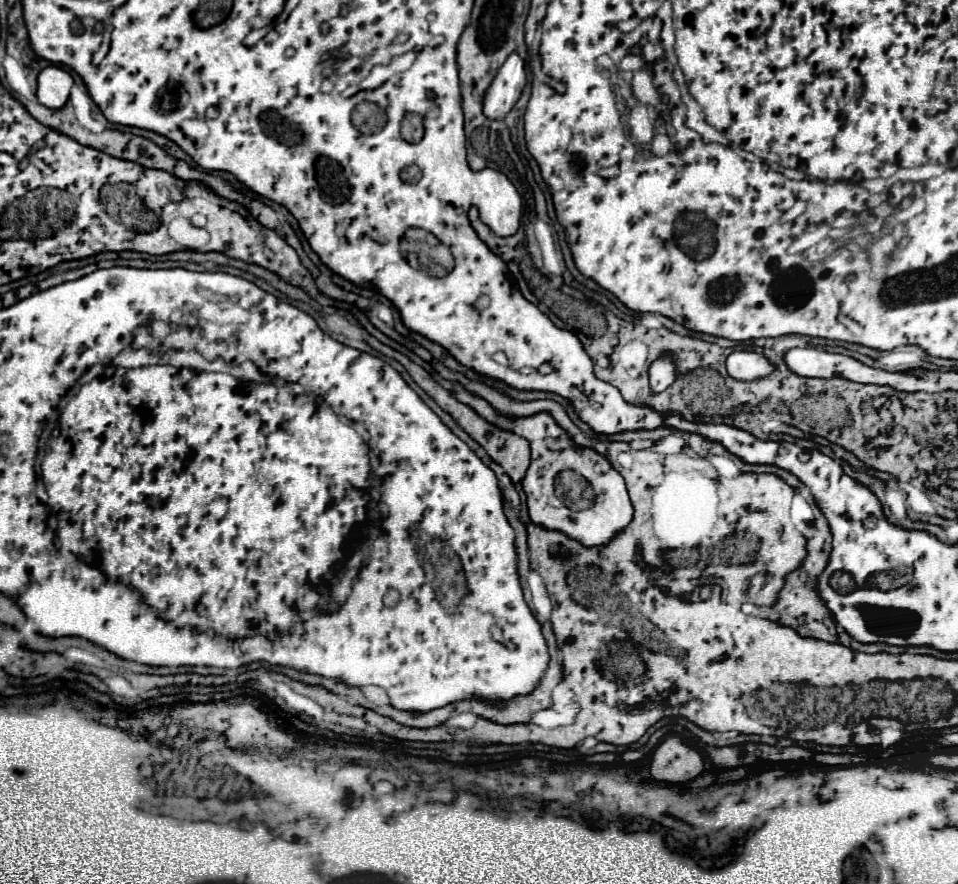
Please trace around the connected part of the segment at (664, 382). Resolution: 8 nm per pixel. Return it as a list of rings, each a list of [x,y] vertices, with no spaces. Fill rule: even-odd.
[[[660,355],[656,361],[652,361],[648,369],[650,387],[653,393],[664,391],[676,379],[676,367],[672,355]]]

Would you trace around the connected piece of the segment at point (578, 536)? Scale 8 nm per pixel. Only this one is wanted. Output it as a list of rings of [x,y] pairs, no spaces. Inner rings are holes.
[[[438,375],[438,383],[442,387],[446,387],[448,391],[456,391],[452,395],[458,401],[470,405],[488,423],[492,423],[500,429],[512,431],[530,441],[532,461],[530,461],[530,471],[526,471],[526,477],[522,479],[522,487],[528,497],[530,519],[536,525],[562,531],[568,537],[580,541],[582,545],[594,547],[594,545],[608,543],[618,531],[622,531],[630,523],[632,503],[628,499],[628,491],[626,491],[622,475],[614,467],[610,467],[610,461],[604,455],[600,455],[588,447],[578,447],[570,439],[570,435],[566,431],[562,431],[562,427],[558,427],[558,423],[554,423],[550,413],[538,413],[538,415],[514,419],[514,417],[494,411],[494,407],[490,407],[490,403],[486,403],[486,399],[466,391],[460,383],[446,381],[440,375]]]

